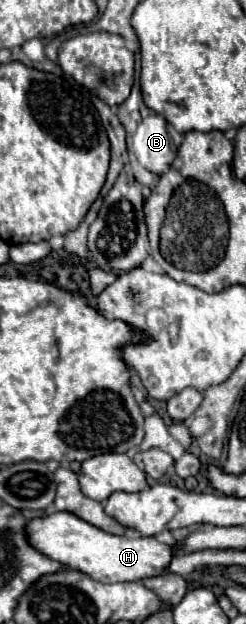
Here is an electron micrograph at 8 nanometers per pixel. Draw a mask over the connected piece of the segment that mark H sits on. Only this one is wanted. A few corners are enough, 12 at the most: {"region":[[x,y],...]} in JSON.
{"region":[[69,511],[25,525],[29,545],[101,583],[161,575],[171,547],[111,535]]}

